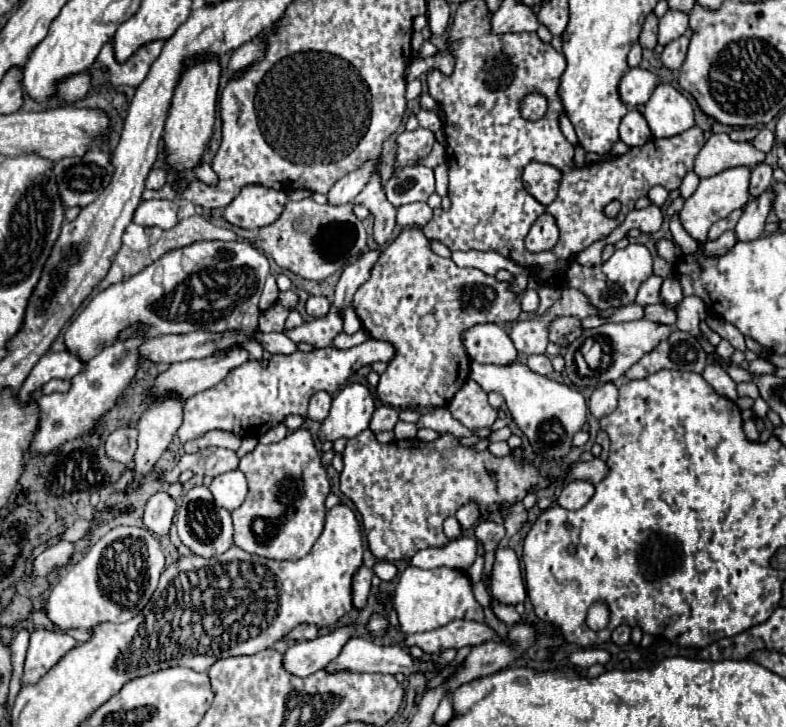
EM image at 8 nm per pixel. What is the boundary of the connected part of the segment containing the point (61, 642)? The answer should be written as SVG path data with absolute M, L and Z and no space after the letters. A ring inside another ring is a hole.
M33 630L29 648L27 648L27 658L25 658L25 672L21 682L23 684L33 684L41 674L49 672L61 656L65 656L73 646L77 646L75 638L51 630Z

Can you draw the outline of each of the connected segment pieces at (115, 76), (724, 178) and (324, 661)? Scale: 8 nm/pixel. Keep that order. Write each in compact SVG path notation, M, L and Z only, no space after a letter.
M113 40L105 42L97 56L97 62L89 68L89 72L93 74L93 84L101 86L109 82L113 86L139 86L145 80L151 64L161 54L163 44L165 40L147 42L137 48L131 58L127 58L125 62L117 62L113 52Z
M729 168L729 170L723 170L715 176L711 176L711 178L703 178L699 182L697 190L687 198L683 210L679 212L681 226L695 242L705 244L707 232L709 232L713 222L729 216L735 208L743 208L747 204L747 200L749 200L749 176L751 176L749 168Z
M337 624L331 632L305 642L295 642L287 648L283 666L299 676L305 678L313 674L315 670L327 666L333 658L339 656L341 648L347 644L347 640L355 634L355 624Z

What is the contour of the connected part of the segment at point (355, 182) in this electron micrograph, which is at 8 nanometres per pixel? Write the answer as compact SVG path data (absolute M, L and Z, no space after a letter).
M367 162L361 170L355 170L353 174L347 174L341 180L337 180L331 186L331 190L327 192L327 204L339 206L339 204L353 202L353 198L361 192L361 186L365 186L365 182L369 182L369 174L375 170L377 164L379 162Z

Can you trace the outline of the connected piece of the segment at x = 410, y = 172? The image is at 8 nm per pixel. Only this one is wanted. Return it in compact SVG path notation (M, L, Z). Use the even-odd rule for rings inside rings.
M407 166L405 170L401 170L399 176L393 176L385 182L385 192L393 206L427 202L427 198L435 192L433 170L427 166Z

